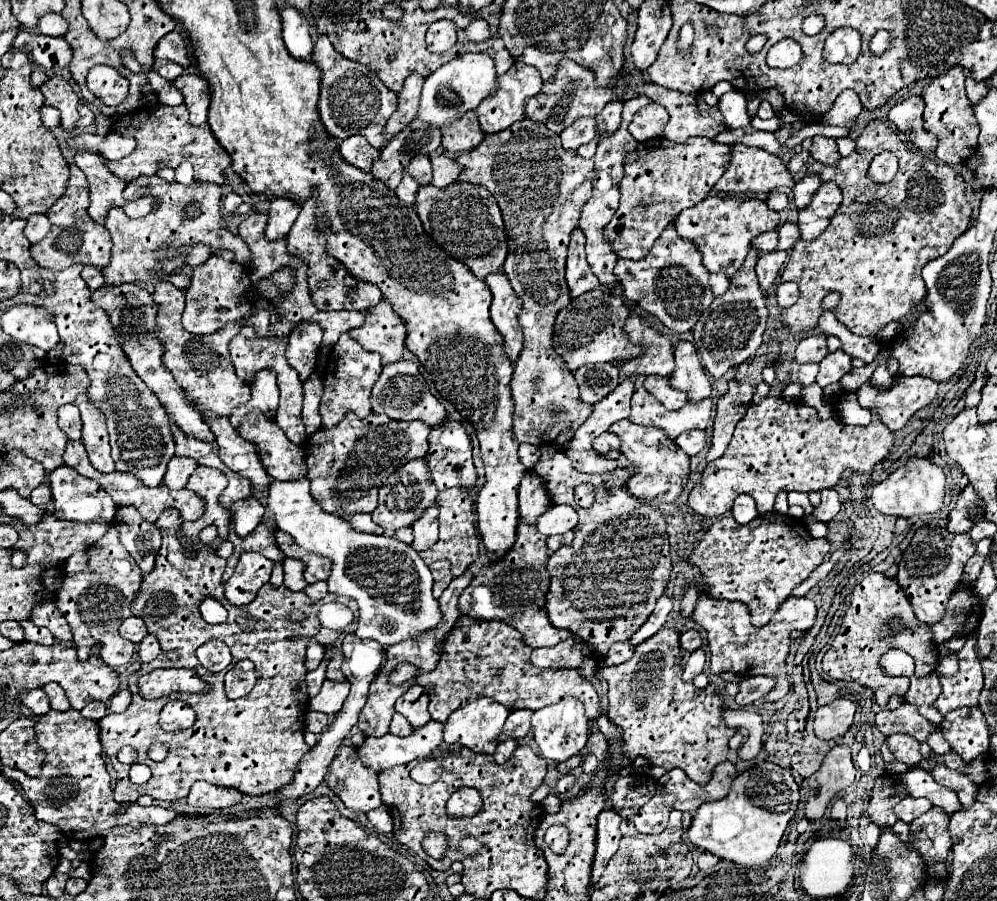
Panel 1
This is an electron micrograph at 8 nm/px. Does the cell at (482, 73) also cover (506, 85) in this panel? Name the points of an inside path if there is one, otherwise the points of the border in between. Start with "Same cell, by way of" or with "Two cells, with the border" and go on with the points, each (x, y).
Two cells, with the border (475, 110), (481, 104), (481, 101), (485, 99), (485, 97), (490, 96), (490, 94), (493, 94), (496, 91), (496, 78), (498, 76)

